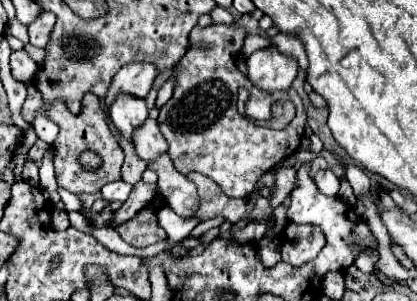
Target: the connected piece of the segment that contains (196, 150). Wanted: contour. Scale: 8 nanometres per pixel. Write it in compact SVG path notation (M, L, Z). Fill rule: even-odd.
M196 26L190 32L192 48L176 64L176 86L172 98L160 108L158 124L170 144L170 158L180 174L200 172L222 186L230 198L248 198L256 180L298 150L306 128L306 112L294 88L278 94L278 100L294 100L296 116L284 130L250 124L236 108L238 88L246 86L246 76L236 68L236 56L244 46L248 30L244 26ZM204 42L208 50L196 44Z

